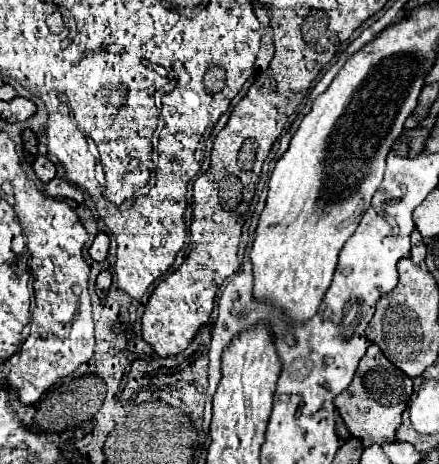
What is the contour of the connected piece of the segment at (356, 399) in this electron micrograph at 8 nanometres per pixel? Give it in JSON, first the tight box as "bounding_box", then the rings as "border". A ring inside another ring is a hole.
{"bounding_box":[334,343,412,447],"border":[[[372,343],[366,351],[366,355],[360,359],[360,365],[356,369],[356,375],[346,391],[342,391],[334,403],[340,411],[346,427],[354,437],[360,437],[364,447],[370,447],[374,443],[384,445],[394,441],[394,431],[398,423],[402,421],[402,411],[408,407],[412,397],[412,379],[398,371],[380,351],[376,343]]]}

